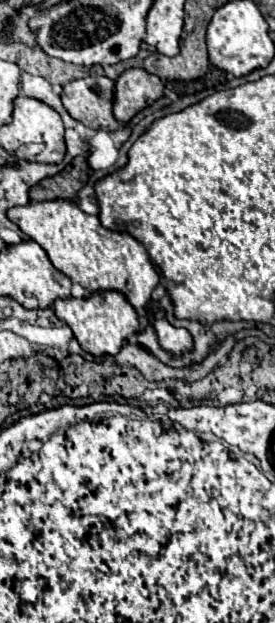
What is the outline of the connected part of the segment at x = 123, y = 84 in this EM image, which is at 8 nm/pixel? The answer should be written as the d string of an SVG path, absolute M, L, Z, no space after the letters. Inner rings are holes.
M128 68L116 78L114 86L114 116L128 122L148 102L162 96L164 84L158 76L148 74L144 68Z

